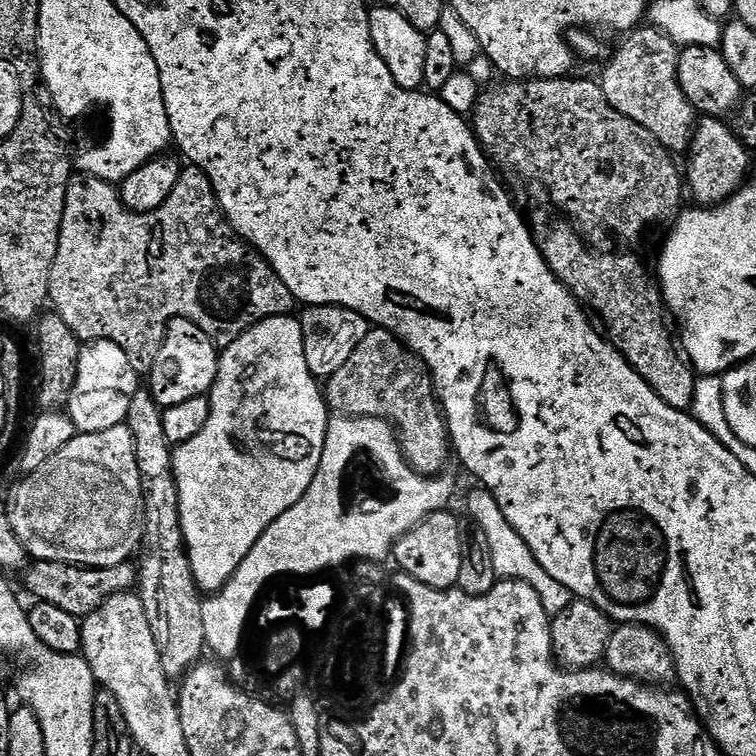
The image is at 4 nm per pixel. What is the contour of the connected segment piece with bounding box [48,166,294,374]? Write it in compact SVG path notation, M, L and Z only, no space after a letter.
M191 166L185 167L178 178L178 186L174 186L174 194L166 198L166 202L158 210L153 212L132 212L122 202L119 187L111 180L94 178L83 174L73 175L68 181L66 190L66 206L62 214L62 226L60 227L60 241L58 242L58 254L54 258L54 270L50 270L50 290L48 298L55 315L66 322L73 335L81 342L91 342L94 340L109 340L114 342L130 358L130 366L134 366L137 374L147 374L152 371L154 358L158 358L158 350L164 341L164 330L172 320L186 318L198 326L209 336L212 343L217 346L227 346L233 344L247 328L254 327L258 322L266 318L275 316L287 316L293 311L294 301L286 282L278 278L278 274L268 264L267 258L260 255L251 244L240 239L232 228L232 223L226 219L220 203L216 197L216 191L212 189L212 183L208 175L201 168Z

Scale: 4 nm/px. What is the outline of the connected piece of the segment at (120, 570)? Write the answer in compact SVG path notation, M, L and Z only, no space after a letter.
M36 560L29 563L23 569L24 588L39 603L49 604L50 606L59 606L66 610L66 614L74 614L78 618L89 616L98 606L102 606L110 598L114 598L123 592L131 592L138 584L138 568L135 563L129 562L119 564L113 568L81 568L79 564L67 564L66 562L54 562L53 560Z

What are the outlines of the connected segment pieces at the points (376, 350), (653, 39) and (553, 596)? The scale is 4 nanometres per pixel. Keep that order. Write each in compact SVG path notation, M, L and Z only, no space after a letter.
M385 328L369 330L366 338L358 342L358 350L350 354L350 362L327 377L322 391L333 413L389 421L399 437L404 461L414 471L424 476L438 476L445 471L448 456L450 460L448 423L444 421L432 375L421 360Z
M653 26L633 29L623 40L620 52L615 54L600 77L606 100L620 114L645 126L669 152L685 153L691 144L698 116L678 84L679 47Z
M476 486L476 489L468 496L467 515L486 534L494 570L500 580L521 580L534 586L534 594L538 594L538 598L542 598L542 606L548 611L549 617L557 616L559 612L566 610L566 606L570 606L570 602L574 598L572 592L566 590L566 586L562 586L562 582L550 578L550 574L546 574L546 570L542 570L542 566L538 562L538 558L534 558L530 546L526 546L526 542L522 542L522 534L518 534L518 530L514 530L514 526L510 526L510 522L506 522L506 514L502 514L502 506L498 506L492 492L483 486Z

